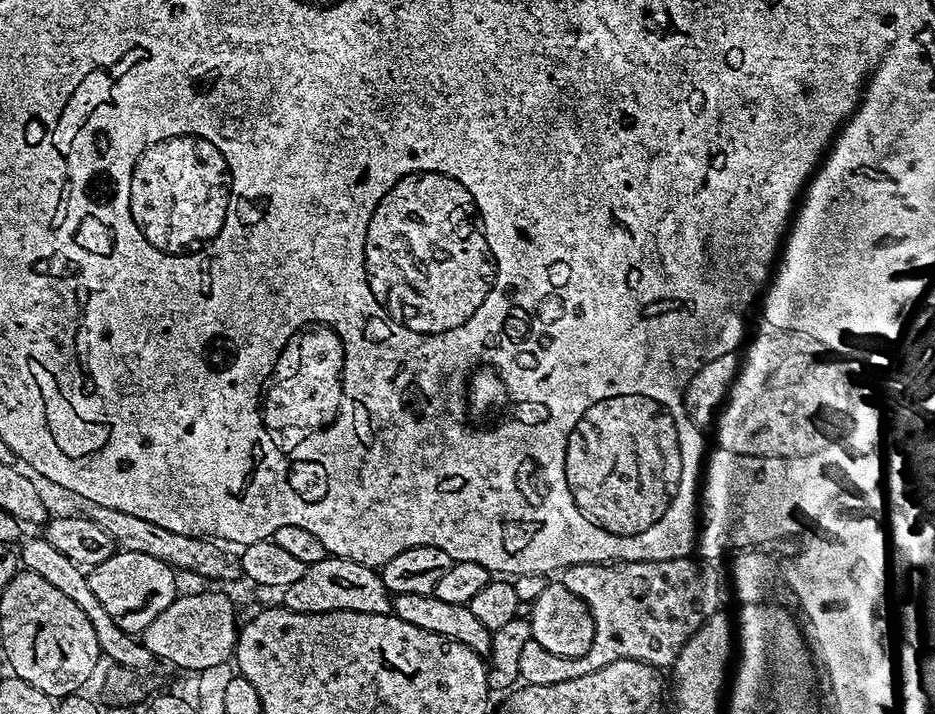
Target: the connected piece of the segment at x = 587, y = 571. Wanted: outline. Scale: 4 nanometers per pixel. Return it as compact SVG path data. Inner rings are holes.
M683 556L673 560L614 560L602 564L572 564L563 569L562 583L570 594L574 594L590 610L594 620L594 642L590 642L590 650L586 654L574 658L562 658L558 654L550 654L538 646L538 642L530 639L522 646L522 654L518 657L518 674L525 685L554 686L558 682L570 682L570 678L582 678L582 674L590 674L594 670L602 670L602 666L610 666L610 662L619 660L641 660L653 664L655 668L668 670L675 665L682 646L703 625L710 614L717 611L722 597L722 588L712 577L708 568L703 568L696 558Z

